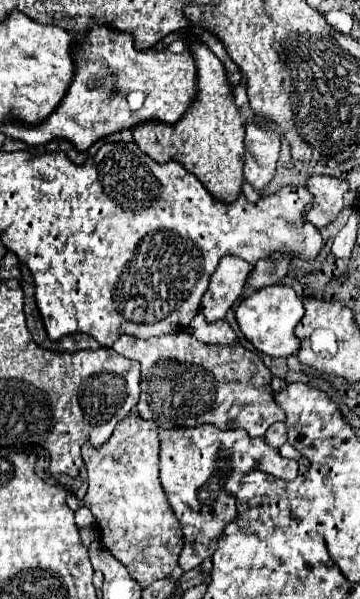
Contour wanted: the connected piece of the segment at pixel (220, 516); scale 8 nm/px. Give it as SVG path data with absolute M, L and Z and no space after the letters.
M202 425L196 429L160 431L160 483L184 533L184 547L178 561L182 571L194 569L206 557L212 557L218 541L222 539L224 527L236 519L236 493L240 489L240 483L254 468L284 481L294 481L298 475L298 461L282 457L278 449L264 443L264 437L252 439L242 429L218 431L210 425Z

